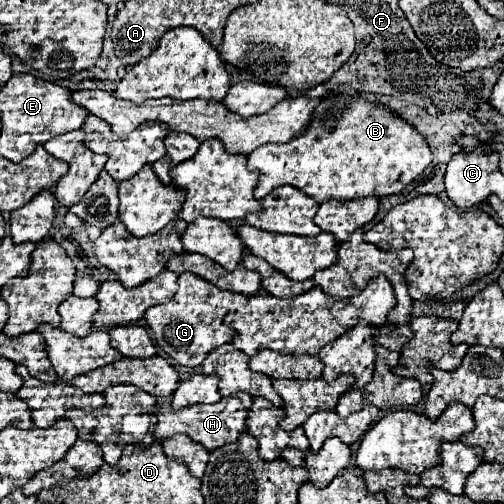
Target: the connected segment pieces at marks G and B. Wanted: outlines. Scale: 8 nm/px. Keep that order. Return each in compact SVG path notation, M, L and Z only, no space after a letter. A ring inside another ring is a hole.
M182 272L178 280L178 292L170 302L158 304L148 308L144 314L152 334L154 342L158 342L160 350L168 354L172 360L176 360L182 366L200 366L204 356L218 348L224 342L230 342L236 332L230 326L224 326L222 320L228 314L228 310L234 310L236 304L244 304L248 296L228 292L228 290L218 290L210 282L198 278L196 274Z
M338 84L330 94L320 98L320 104L312 110L312 120L304 134L294 136L288 144L264 144L248 154L248 168L258 170L258 186L254 190L254 198L260 200L272 188L290 184L300 188L304 194L312 196L316 202L324 202L330 198L336 200L354 200L364 196L388 196L402 192L414 178L418 178L424 168L432 162L430 146L426 144L424 136L406 122L398 112L392 108L370 102L364 94L354 90L348 84Z

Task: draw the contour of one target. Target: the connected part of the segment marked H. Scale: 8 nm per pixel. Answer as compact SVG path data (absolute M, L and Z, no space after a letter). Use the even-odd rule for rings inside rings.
M241 392L237 396L228 396L222 398L216 404L194 404L194 406L186 406L180 410L166 410L162 412L162 406L156 406L154 414L158 418L156 426L154 426L154 440L162 442L170 436L174 436L176 432L182 432L186 436L190 436L192 440L200 442L202 446L206 446L208 450L216 450L232 440L238 438L240 432L244 432L244 420L248 416L248 412L252 406L253 397L248 393Z

